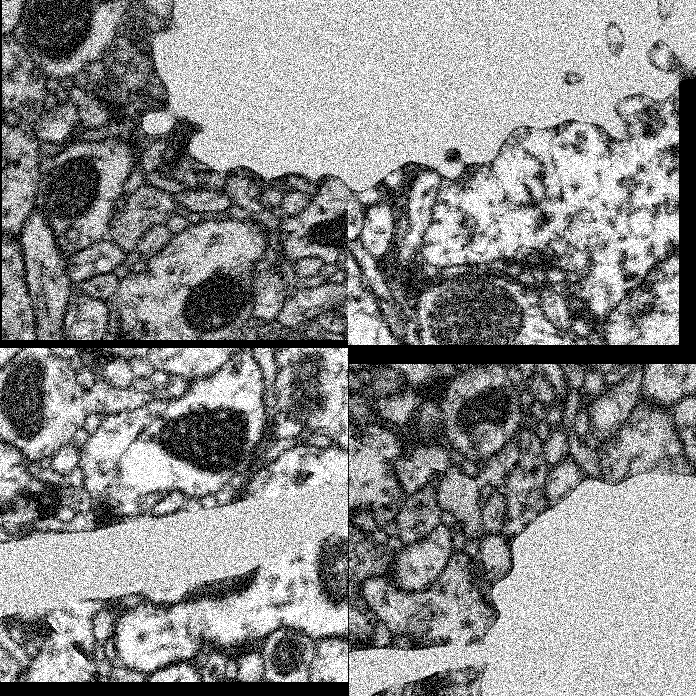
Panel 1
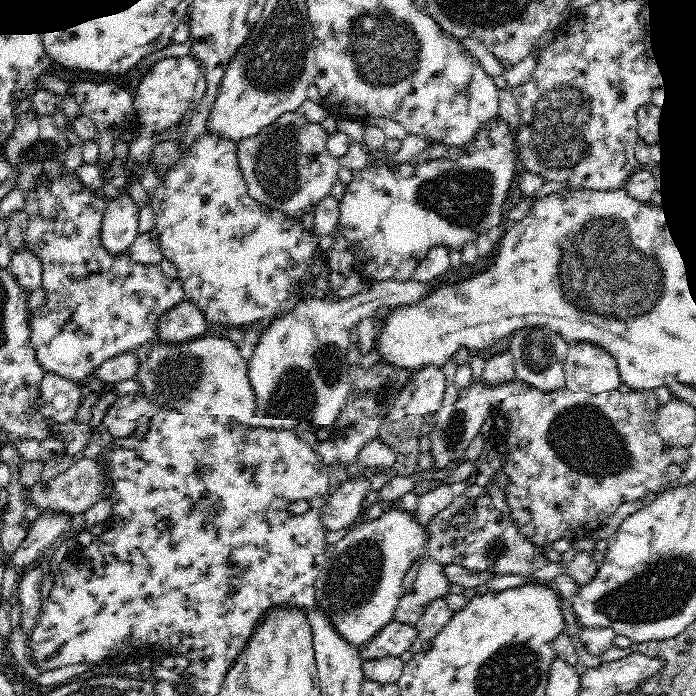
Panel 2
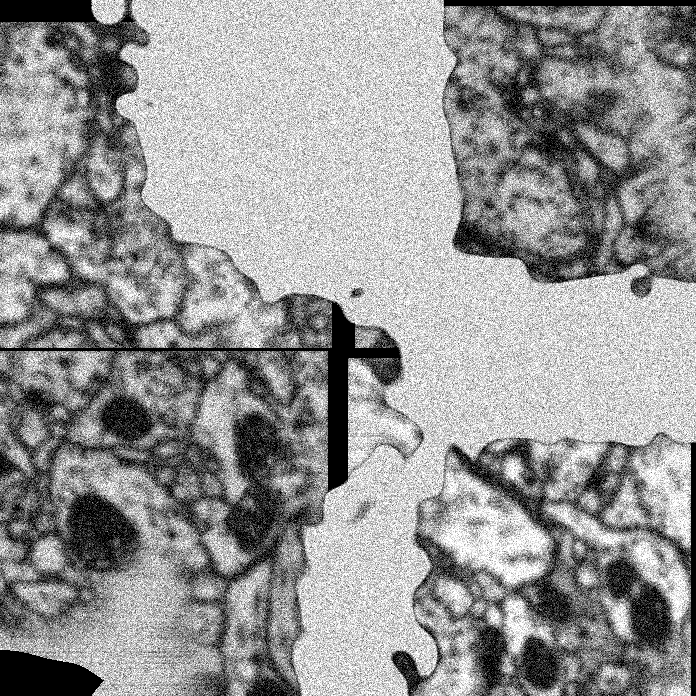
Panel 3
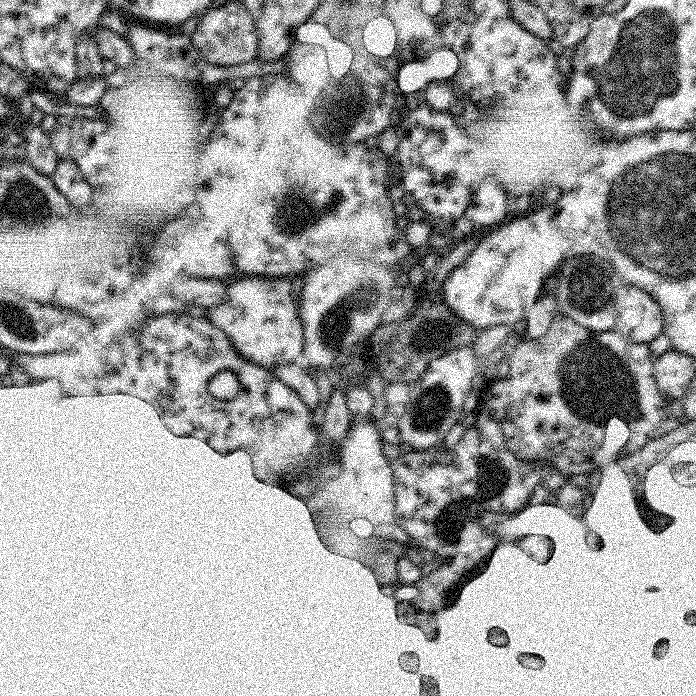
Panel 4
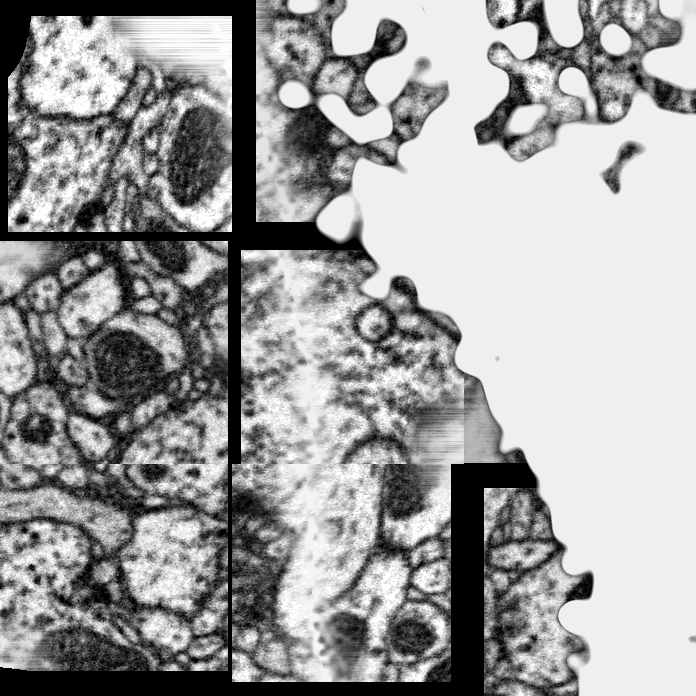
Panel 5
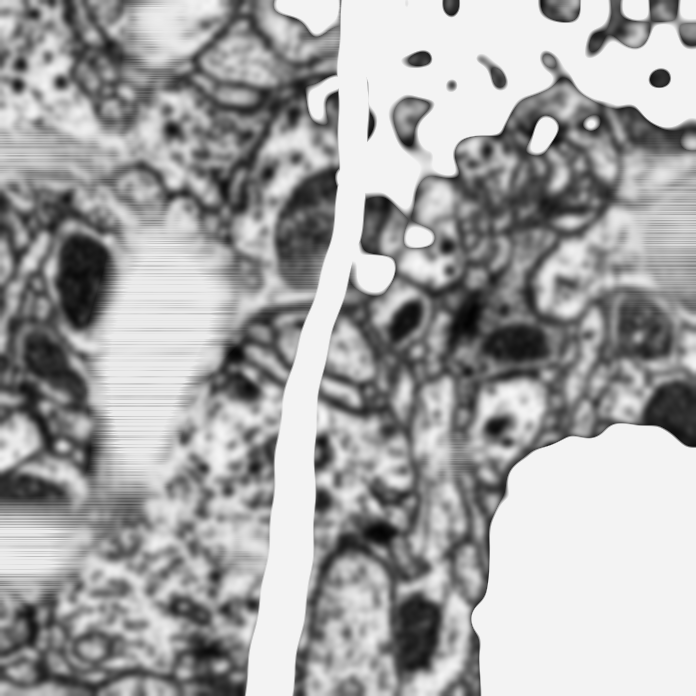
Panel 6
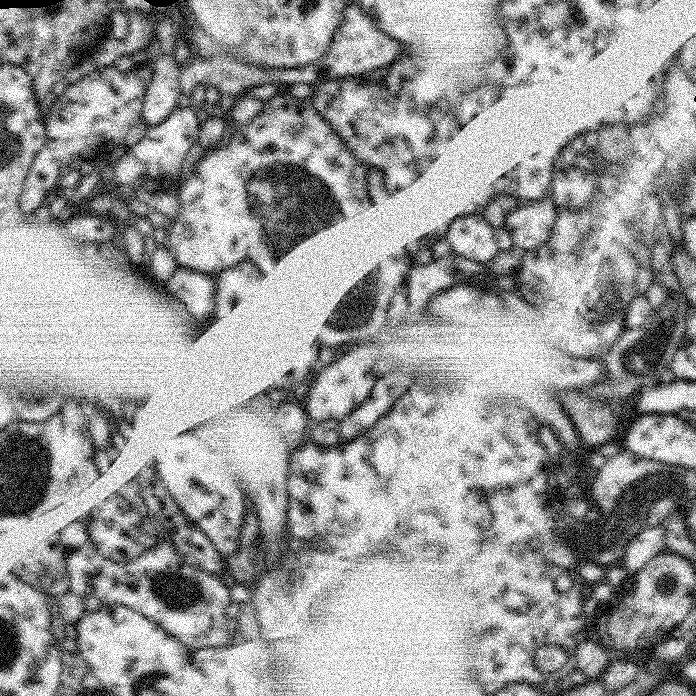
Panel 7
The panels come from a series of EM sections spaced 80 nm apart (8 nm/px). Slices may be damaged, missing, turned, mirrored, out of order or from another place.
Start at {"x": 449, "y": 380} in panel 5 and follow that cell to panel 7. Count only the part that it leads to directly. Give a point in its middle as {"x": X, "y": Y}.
{"x": 488, "y": 542}

